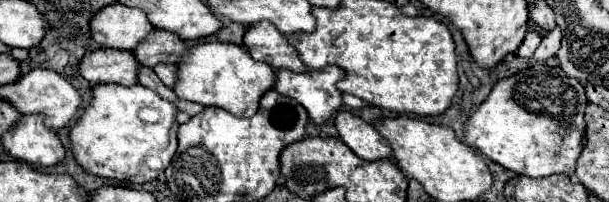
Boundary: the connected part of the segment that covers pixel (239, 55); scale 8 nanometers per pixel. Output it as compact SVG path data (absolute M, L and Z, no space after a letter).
M205 41L187 49L183 63L177 63L177 81L173 93L179 99L201 103L203 107L221 107L239 117L251 117L257 111L259 99L275 83L273 67L253 61L249 51L235 43Z

